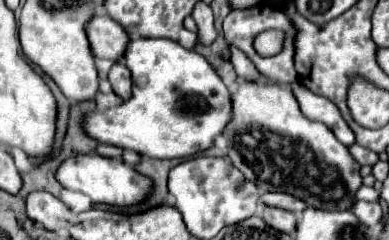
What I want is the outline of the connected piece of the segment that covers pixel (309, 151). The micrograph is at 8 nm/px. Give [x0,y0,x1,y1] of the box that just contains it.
[224,81,362,211]

